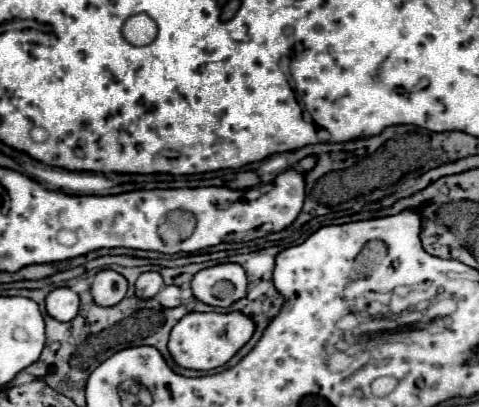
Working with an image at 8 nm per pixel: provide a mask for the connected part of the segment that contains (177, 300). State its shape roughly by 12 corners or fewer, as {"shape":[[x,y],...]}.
{"shape":[[165,286],[155,298],[163,308],[181,304],[181,290]]}

